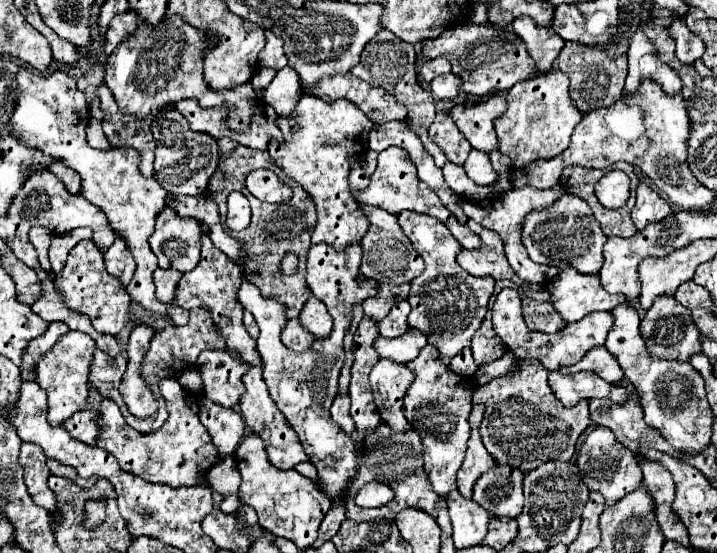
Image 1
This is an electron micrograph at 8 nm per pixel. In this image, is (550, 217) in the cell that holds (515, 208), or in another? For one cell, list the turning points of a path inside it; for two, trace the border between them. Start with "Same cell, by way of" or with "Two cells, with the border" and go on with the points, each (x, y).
Two cells, with the border (527, 252), (521, 238), (524, 217), (530, 211), (546, 208), (548, 205), (551, 205), (559, 196), (564, 195), (565, 192)

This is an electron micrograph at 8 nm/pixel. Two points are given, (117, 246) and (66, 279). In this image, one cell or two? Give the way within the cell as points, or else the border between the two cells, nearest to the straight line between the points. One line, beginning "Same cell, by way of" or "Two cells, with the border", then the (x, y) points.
Two cells, with the border (103, 254), (105, 268), (110, 272), (110, 275), (112, 275), (113, 278), (119, 279), (119, 282), (122, 282), (122, 287), (125, 288)

